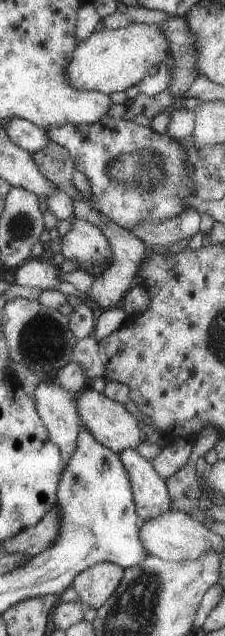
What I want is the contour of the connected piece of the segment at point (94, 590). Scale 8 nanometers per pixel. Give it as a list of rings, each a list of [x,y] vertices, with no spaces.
[[[99,562],[76,575],[72,587],[78,594],[78,601],[85,608],[93,607],[98,610],[116,591],[123,577],[124,567],[111,562]]]

